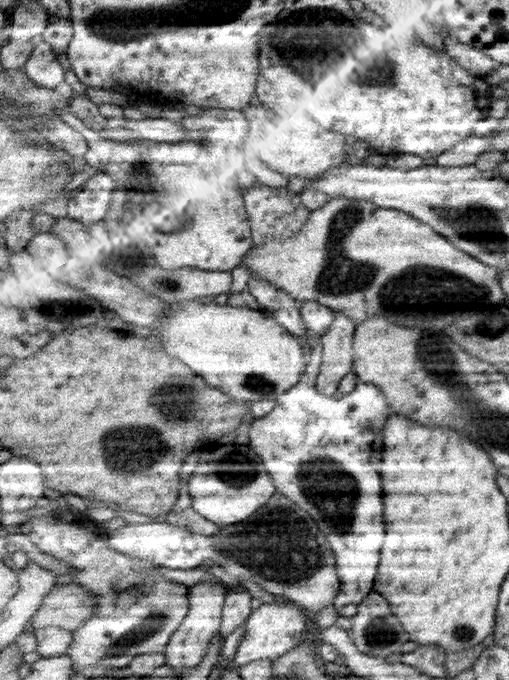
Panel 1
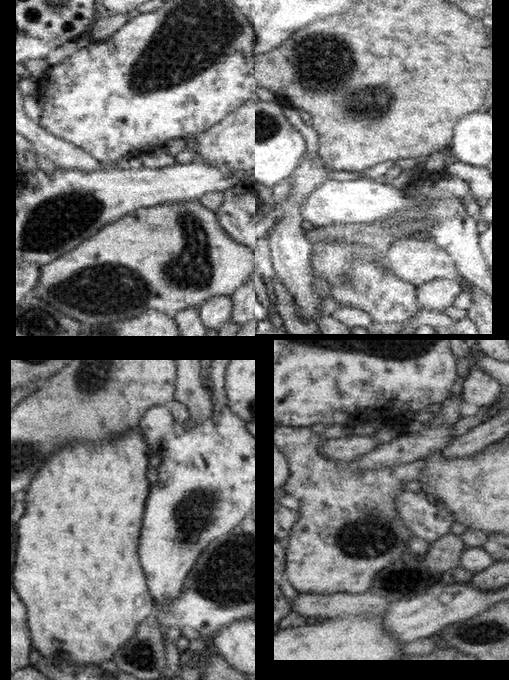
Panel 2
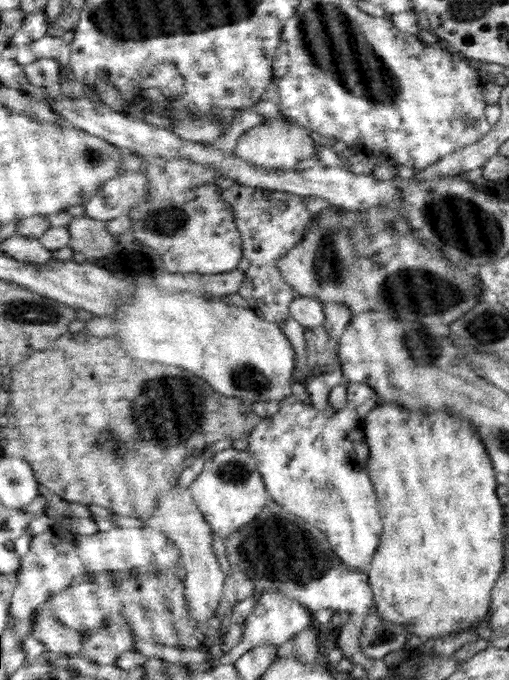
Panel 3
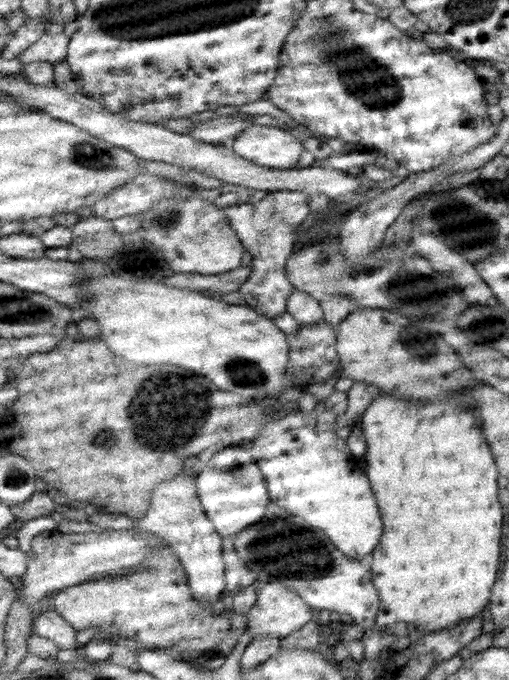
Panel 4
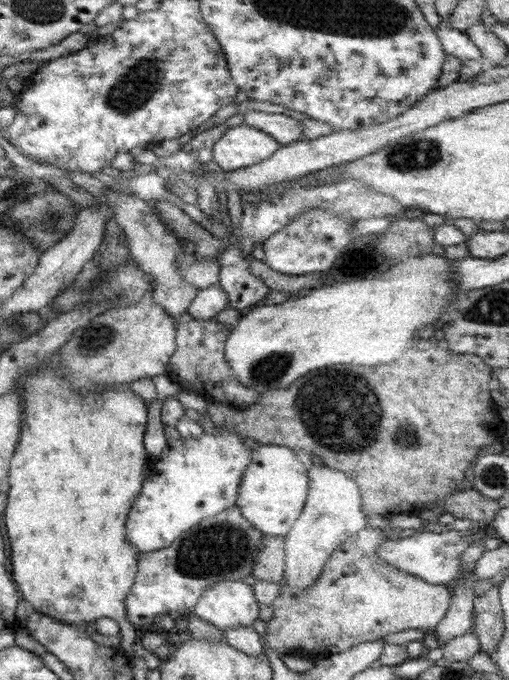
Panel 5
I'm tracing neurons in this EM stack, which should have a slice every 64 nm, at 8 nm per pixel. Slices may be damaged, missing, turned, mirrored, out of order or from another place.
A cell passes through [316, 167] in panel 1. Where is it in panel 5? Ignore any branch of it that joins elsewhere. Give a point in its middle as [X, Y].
[239, 147]

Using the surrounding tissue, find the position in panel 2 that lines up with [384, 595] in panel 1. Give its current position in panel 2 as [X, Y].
[141, 619]

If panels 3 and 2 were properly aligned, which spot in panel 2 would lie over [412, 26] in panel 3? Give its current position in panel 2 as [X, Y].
[112, 21]

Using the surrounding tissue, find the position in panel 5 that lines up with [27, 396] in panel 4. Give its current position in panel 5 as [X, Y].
[481, 396]

